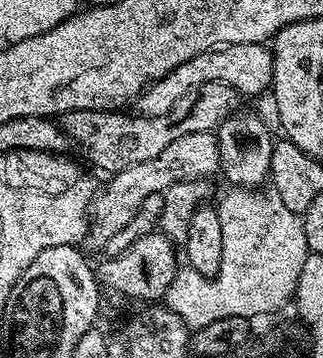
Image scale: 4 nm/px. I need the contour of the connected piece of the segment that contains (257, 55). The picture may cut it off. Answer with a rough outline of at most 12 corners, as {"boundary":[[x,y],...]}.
{"boundary":[[262,42],[206,50],[151,83],[138,113],[165,116],[203,82],[240,96],[271,89]]}

